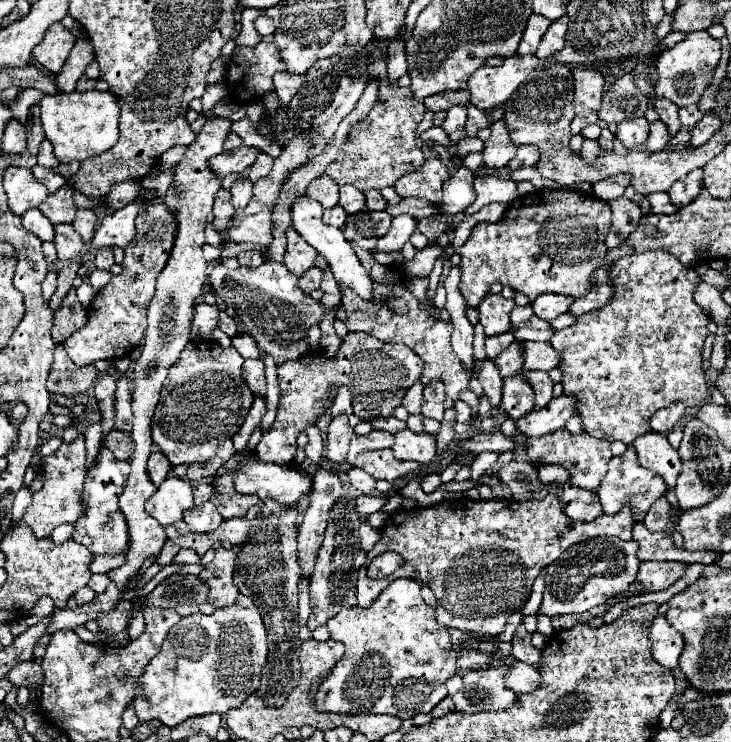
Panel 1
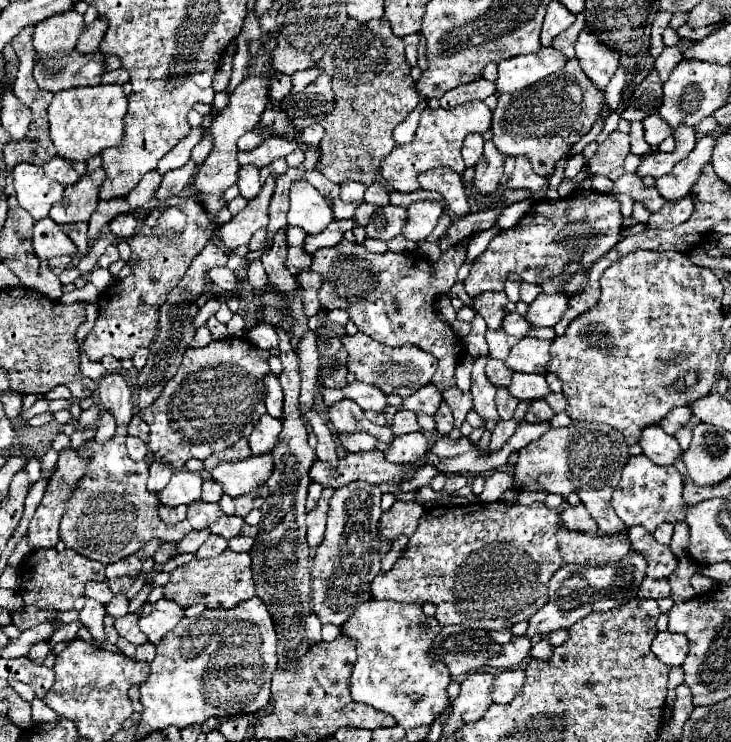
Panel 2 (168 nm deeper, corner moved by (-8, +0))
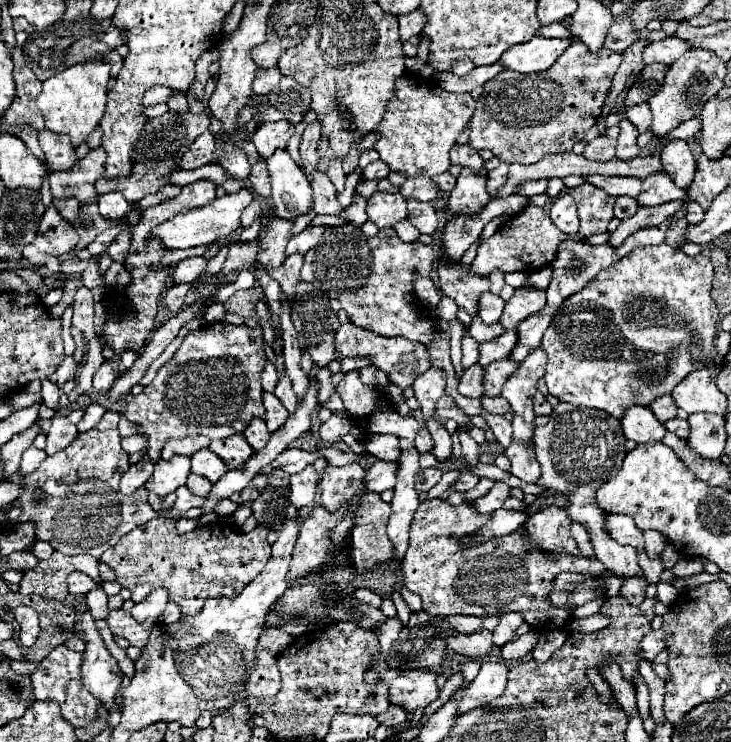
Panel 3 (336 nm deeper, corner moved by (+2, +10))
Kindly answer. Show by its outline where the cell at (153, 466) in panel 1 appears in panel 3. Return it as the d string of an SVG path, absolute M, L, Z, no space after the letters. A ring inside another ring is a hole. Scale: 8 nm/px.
M140 460L140 462L132 464L120 480L120 492L132 494L136 488L144 486L146 480L152 476L152 470L154 470L154 464L150 460Z

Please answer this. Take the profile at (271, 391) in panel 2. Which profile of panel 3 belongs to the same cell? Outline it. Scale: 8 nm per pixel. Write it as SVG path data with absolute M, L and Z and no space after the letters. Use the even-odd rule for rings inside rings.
M264 392L262 398L264 398L264 408L266 408L266 424L268 424L268 430L274 432L274 430L278 430L286 422L288 410L282 406L280 398L276 398L272 392Z

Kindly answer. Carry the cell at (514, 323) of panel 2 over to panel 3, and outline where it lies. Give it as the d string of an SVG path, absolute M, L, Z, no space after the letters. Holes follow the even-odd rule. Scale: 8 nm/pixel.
M484 292L484 294L480 296L478 314L480 314L480 318L482 318L486 324L496 324L496 322L500 320L502 308L504 308L504 302L502 302L500 296L494 296L492 292Z

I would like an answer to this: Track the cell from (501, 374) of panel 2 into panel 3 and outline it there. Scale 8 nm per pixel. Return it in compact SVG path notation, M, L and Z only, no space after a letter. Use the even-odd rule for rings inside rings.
M472 364L470 368L464 370L458 386L460 394L470 396L470 398L480 398L484 394L484 366Z

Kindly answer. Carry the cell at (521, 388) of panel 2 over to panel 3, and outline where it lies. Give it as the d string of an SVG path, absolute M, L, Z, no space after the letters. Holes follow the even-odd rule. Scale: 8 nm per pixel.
M500 360L500 362L492 362L490 366L486 366L486 374L484 374L484 394L486 396L498 396L500 390L504 388L504 382L520 368L520 362L512 362L512 360Z

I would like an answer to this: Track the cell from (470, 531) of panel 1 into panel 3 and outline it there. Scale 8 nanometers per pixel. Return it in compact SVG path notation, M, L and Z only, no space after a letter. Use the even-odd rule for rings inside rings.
M440 498L420 502L410 526L410 546L402 560L404 586L422 598L424 612L430 616L472 614L484 618L522 612L526 624L536 630L564 628L572 610L552 608L548 594L554 574L564 570L600 576L604 564L598 558L580 558L572 554L548 558L548 554L540 554L540 550L524 550L524 546L534 546L534 542L526 538L524 526L504 538L488 538L488 542L460 546L460 542L464 542L468 534L476 534L488 518L492 518L492 514L480 514L472 510L472 504L452 506Z

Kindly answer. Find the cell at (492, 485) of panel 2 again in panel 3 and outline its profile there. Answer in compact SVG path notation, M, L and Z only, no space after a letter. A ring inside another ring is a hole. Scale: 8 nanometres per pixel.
M462 474L460 476L460 480L454 484L454 490L456 492L468 492L468 490L472 490L476 484L478 484L478 476L474 476L474 474Z

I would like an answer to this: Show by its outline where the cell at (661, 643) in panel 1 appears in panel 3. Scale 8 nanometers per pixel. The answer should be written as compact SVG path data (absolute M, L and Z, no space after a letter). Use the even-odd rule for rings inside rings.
M650 630L644 638L642 638L642 650L646 660L654 660L656 654L660 654L662 650L666 650L666 634L664 630Z

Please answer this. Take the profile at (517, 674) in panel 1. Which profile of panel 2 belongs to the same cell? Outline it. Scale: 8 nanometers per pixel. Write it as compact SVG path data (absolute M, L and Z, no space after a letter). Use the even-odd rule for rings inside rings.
M520 668L498 672L492 682L492 702L510 704L514 700L516 692L522 688L524 680L526 680L526 672Z

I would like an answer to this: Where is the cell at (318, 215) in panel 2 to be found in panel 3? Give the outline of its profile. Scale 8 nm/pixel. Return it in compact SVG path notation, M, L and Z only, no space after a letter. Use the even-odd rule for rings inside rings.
M276 150L268 160L272 180L272 202L278 218L296 220L308 214L314 206L312 186L302 168L290 158L286 150Z

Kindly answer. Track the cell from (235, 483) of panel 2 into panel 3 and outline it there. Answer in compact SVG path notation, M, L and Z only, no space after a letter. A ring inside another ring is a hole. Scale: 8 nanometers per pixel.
M204 448L192 456L192 472L216 482L226 474L226 466L220 462L220 458L216 458L216 454L212 454L212 450Z

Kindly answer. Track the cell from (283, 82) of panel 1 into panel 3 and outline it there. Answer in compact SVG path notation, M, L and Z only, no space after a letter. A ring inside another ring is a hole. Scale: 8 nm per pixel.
M274 66L274 68L268 68L268 70L264 70L264 68L260 68L258 72L256 72L256 80L254 80L254 84L252 84L252 90L254 90L254 94L268 94L278 82L280 82L280 70Z

